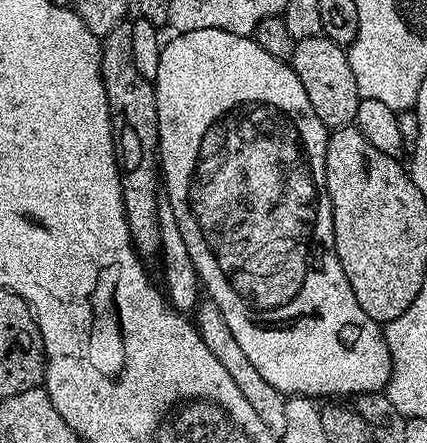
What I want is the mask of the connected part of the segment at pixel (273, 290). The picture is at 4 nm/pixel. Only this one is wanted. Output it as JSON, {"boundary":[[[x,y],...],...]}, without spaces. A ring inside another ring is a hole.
{"boundary":[[[194,29],[173,34],[171,37],[173,39],[169,43],[167,40],[161,46],[158,77],[154,80],[160,134],[158,162],[166,202],[174,209],[174,217],[178,217],[178,229],[182,229],[182,237],[186,240],[186,249],[190,249],[190,257],[194,257],[194,269],[200,274],[207,298],[212,299],[218,309],[222,309],[222,317],[226,317],[230,333],[234,333],[238,346],[245,351],[246,358],[253,363],[254,369],[258,369],[258,373],[262,373],[262,377],[266,377],[266,381],[270,381],[270,385],[274,385],[274,389],[278,389],[284,396],[355,397],[383,392],[392,372],[390,353],[381,324],[375,323],[366,313],[366,309],[358,305],[358,297],[354,297],[354,289],[350,281],[346,281],[346,273],[342,273],[342,265],[338,261],[334,245],[332,206],[324,176],[326,145],[330,131],[324,126],[318,113],[314,113],[314,105],[310,105],[310,97],[306,97],[306,89],[302,89],[302,81],[298,81],[291,65],[278,57],[270,57],[270,53],[266,53],[266,49],[262,49],[262,45],[258,45],[255,38],[247,35],[226,33],[222,29]]]}

